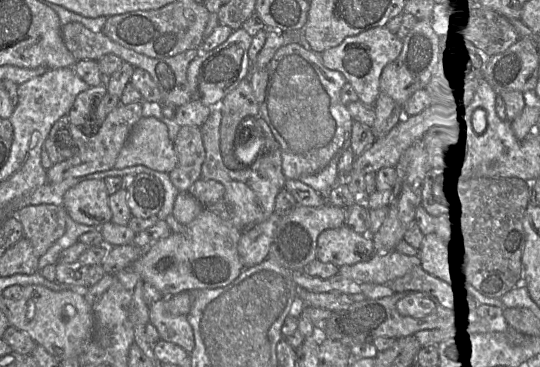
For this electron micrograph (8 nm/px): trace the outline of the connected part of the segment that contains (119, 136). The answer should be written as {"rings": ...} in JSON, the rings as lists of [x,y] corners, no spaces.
{"rings":[[[142,102],[119,104],[104,119],[94,135],[85,135],[82,128],[70,125],[70,134],[77,146],[77,154],[53,164],[47,170],[48,182],[57,184],[67,178],[83,177],[95,172],[110,170],[114,167],[117,156],[126,143],[132,128],[142,118]]]}

